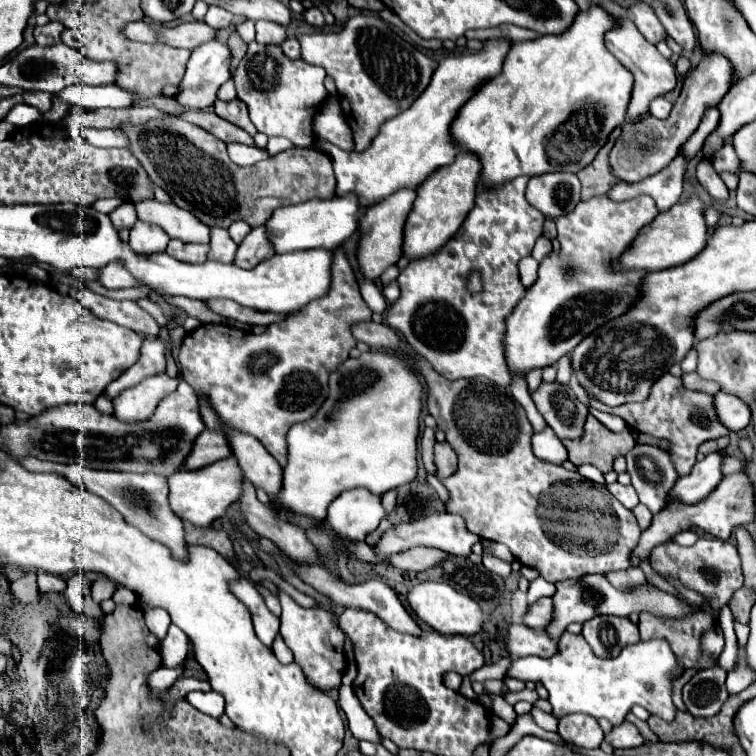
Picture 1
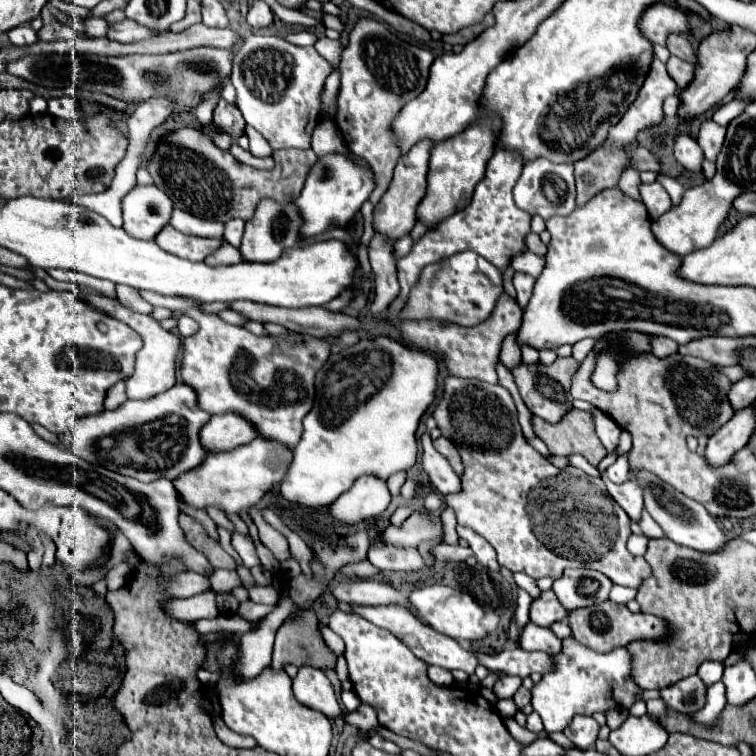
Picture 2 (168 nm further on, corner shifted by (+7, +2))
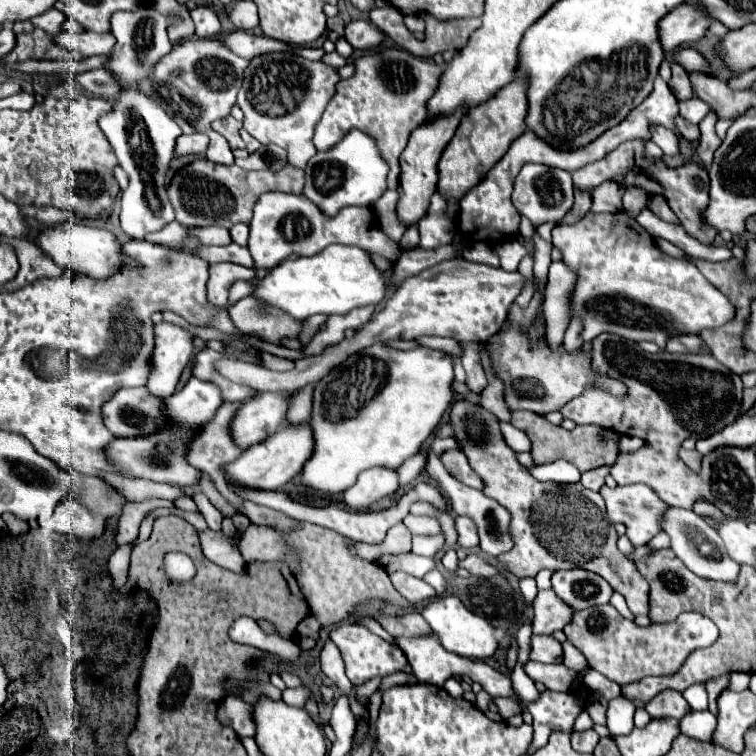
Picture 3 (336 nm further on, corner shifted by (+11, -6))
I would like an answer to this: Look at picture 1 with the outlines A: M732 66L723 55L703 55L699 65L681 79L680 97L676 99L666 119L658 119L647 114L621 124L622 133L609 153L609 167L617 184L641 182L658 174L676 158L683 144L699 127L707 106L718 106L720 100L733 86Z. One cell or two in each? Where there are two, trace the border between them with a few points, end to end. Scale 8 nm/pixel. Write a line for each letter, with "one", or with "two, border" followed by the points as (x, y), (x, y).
A: one

